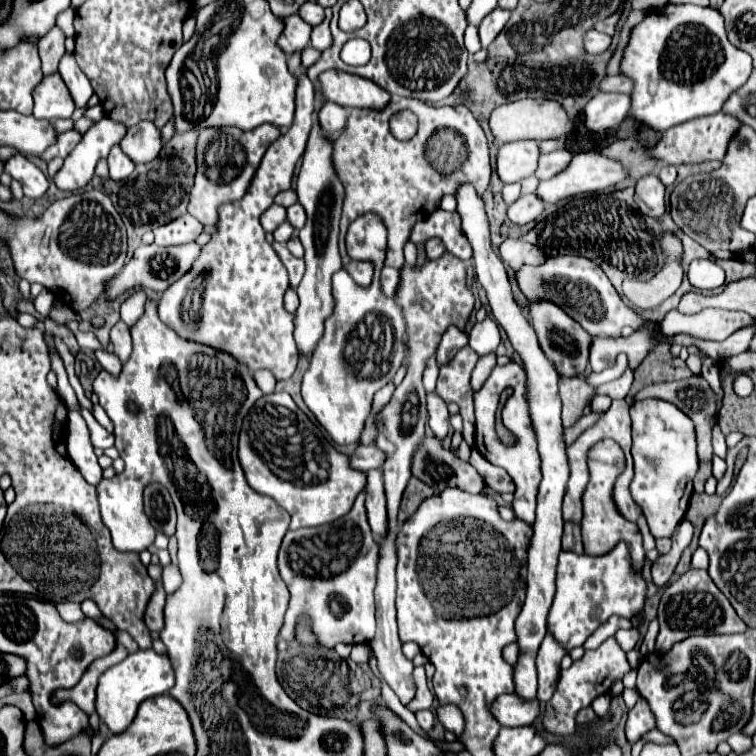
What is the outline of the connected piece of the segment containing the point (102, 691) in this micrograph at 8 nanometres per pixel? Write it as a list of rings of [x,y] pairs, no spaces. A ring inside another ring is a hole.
[[[153,648],[137,650],[129,654],[123,662],[111,666],[101,678],[97,686],[97,712],[101,720],[109,726],[113,734],[123,732],[135,718],[137,708],[143,700],[159,694],[167,694],[175,684],[175,672],[167,654],[157,654]]]

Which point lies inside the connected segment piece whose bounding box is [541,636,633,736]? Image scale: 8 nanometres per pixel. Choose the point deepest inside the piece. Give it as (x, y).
(593, 675)

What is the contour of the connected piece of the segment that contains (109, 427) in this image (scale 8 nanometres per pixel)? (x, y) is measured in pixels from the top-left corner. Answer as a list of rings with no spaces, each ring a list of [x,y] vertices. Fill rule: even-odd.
[[[99,404],[93,405],[92,415],[109,433],[113,433],[114,426],[106,412]]]

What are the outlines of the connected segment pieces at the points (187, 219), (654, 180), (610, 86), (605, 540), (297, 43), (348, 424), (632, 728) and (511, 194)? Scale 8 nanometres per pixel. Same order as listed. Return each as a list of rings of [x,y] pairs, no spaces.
[[[185,214],[165,226],[155,228],[153,234],[155,234],[157,246],[187,244],[187,242],[193,242],[201,234],[201,222],[195,220],[191,214]]]
[[[655,174],[637,180],[635,202],[639,212],[647,216],[661,216],[665,212],[665,186]]]
[[[605,76],[599,84],[601,92],[623,92],[629,94],[633,90],[633,84],[629,78],[625,76]]]
[[[601,440],[601,442],[597,442],[589,450],[589,472],[591,472],[591,480],[589,480],[587,490],[583,494],[583,522],[581,522],[583,544],[585,544],[585,552],[589,556],[601,556],[601,554],[611,552],[611,548],[615,548],[615,544],[625,542],[627,548],[629,548],[633,570],[639,572],[643,568],[643,564],[645,564],[645,550],[643,550],[643,544],[641,544],[639,528],[635,528],[635,524],[631,524],[619,512],[615,512],[617,508],[615,508],[613,498],[611,498],[615,478],[623,472],[623,468],[625,468],[623,450],[613,440]]]
[[[297,14],[295,16],[285,16],[283,24],[285,24],[285,28],[283,28],[283,32],[277,40],[277,46],[283,48],[285,54],[303,50],[309,44],[311,26],[305,20],[301,20]]]
[[[375,214],[359,216],[345,236],[347,254],[351,258],[365,258],[374,266],[371,286],[363,288],[339,270],[333,276],[335,312],[325,320],[325,334],[315,348],[309,368],[303,376],[301,396],[307,408],[315,414],[317,422],[329,432],[335,444],[355,444],[361,436],[363,424],[371,410],[371,400],[379,388],[389,384],[405,358],[405,320],[395,304],[381,294],[381,270],[384,267],[385,226]]]
[[[635,704],[629,710],[629,718],[627,718],[627,726],[625,726],[627,740],[631,744],[635,744],[645,732],[649,732],[653,728],[655,728],[655,718],[653,718],[649,704]]]
[[[509,184],[509,186],[503,186],[503,202],[505,204],[513,204],[519,196],[521,196],[521,186],[519,184]]]

